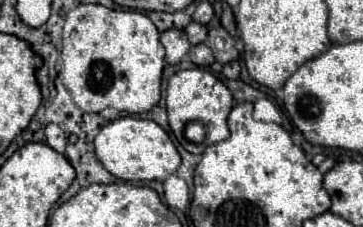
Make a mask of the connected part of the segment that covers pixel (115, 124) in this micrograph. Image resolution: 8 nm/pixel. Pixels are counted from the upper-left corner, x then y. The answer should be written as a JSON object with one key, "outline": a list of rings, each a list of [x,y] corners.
{"outline":[[[128,115],[118,117],[98,131],[94,147],[98,161],[122,181],[164,181],[180,167],[178,149],[170,141],[168,133],[150,119],[136,119]]]}

